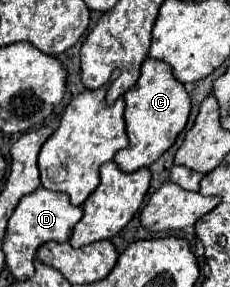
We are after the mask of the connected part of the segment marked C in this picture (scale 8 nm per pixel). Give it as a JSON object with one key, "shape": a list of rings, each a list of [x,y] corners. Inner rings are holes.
{"shape":[[[145,59],[141,67],[141,77],[125,95],[125,129],[129,137],[129,145],[121,149],[113,161],[123,173],[133,173],[143,167],[155,163],[177,139],[177,135],[185,129],[187,117],[191,111],[189,93],[181,83],[175,83],[173,75],[169,75],[169,67],[163,63],[155,63],[153,59]]]}

